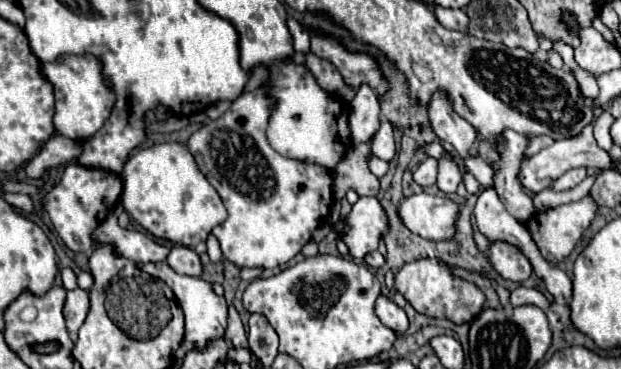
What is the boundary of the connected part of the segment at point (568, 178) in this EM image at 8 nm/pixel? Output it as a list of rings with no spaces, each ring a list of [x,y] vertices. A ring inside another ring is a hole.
[[[585,168],[567,170],[561,178],[557,178],[557,180],[553,182],[553,190],[569,190],[569,188],[577,186],[585,176],[587,176],[587,170],[585,170]]]

